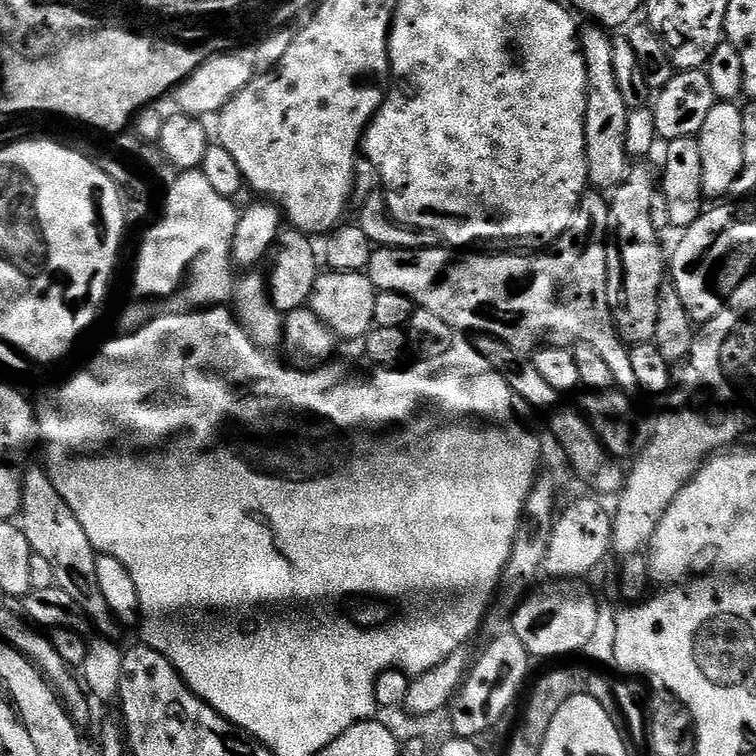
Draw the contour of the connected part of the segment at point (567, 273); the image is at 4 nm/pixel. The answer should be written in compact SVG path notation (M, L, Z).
M588 190L580 200L574 227L555 241L553 252L537 256L483 256L480 250L457 250L452 246L431 248L377 247L366 269L372 284L381 292L406 294L413 305L434 310L457 330L496 336L513 348L535 350L541 346L567 348L577 342L594 346L616 379L615 387L629 394L640 388L634 366L630 366L630 348L612 319L608 304L608 241L610 239L610 200L603 191Z

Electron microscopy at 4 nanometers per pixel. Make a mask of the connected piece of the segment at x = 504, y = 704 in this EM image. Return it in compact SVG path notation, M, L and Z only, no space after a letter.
M514 634L497 636L480 657L475 657L456 697L450 705L452 728L462 740L476 740L484 736L504 715L516 700L524 679L528 676L530 657L526 646Z

